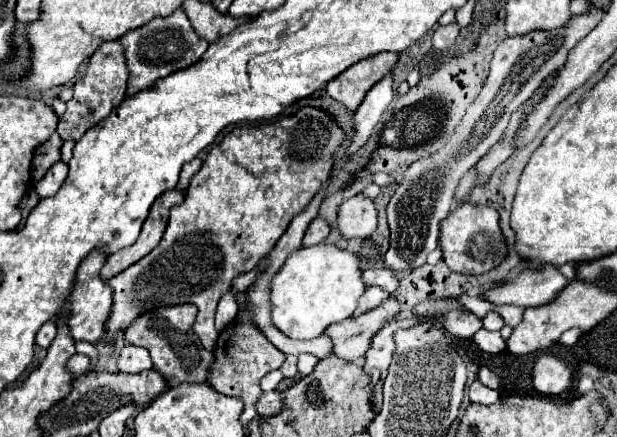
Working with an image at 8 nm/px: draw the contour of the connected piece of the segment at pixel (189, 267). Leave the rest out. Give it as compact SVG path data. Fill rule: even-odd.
M307 106L297 110L293 116L281 118L279 122L239 126L219 144L211 146L201 170L191 178L191 184L185 190L183 204L171 210L169 224L159 246L137 264L129 266L109 280L109 286L113 288L113 306L109 318L103 324L109 346L113 348L117 332L129 328L141 314L163 306L189 302L199 308L195 334L201 338L203 348L213 352L219 336L213 324L217 302L231 290L231 282L239 274L253 270L261 260L269 256L277 240L285 234L289 222L311 202L311 196L315 196L319 184L323 184L323 180L329 176L335 164L335 152L339 152L343 140L345 134L335 120L331 120L323 110Z

